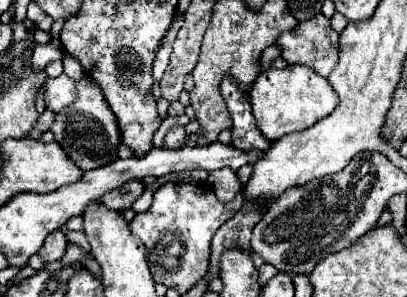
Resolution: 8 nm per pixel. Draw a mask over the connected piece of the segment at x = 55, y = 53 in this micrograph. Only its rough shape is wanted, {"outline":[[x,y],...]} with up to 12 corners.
{"outline":[[57,38],[37,45],[32,54],[33,71],[60,60],[64,49]]}

